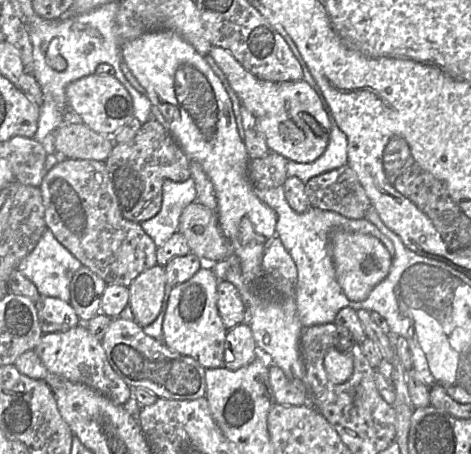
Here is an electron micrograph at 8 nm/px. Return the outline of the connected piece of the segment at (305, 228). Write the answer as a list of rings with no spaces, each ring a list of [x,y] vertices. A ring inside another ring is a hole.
[[[283,187],[272,189],[254,189],[254,192],[259,195],[257,196],[259,200],[272,208],[277,214],[276,235],[295,262],[298,273],[296,283],[296,305],[299,320],[303,328],[335,321],[336,314],[342,308],[350,307],[355,310],[355,306],[351,305],[352,301],[345,296],[336,280],[335,267],[331,254],[331,234],[334,231],[343,230],[371,235],[383,243],[393,258],[395,255],[395,247],[391,240],[365,218],[350,219],[337,212],[321,210],[315,207],[310,207],[304,213],[297,213],[287,203]]]

